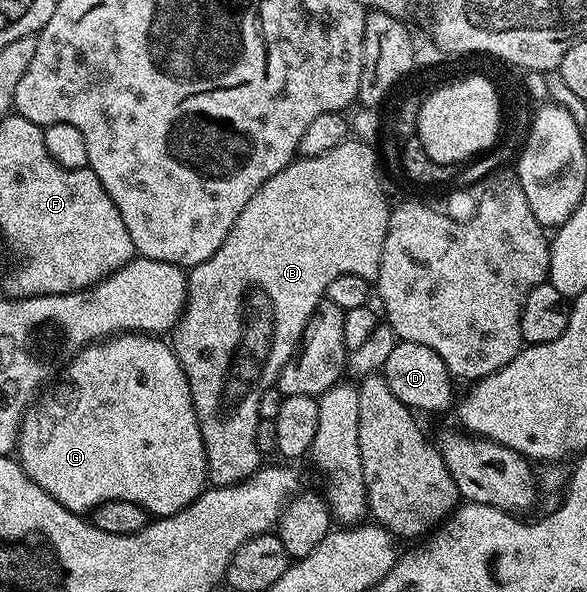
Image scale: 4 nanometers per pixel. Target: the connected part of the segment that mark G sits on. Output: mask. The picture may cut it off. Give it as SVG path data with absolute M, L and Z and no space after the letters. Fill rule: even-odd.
M123 333L95 341L89 347L85 347L75 359L70 360L69 370L70 383L66 379L60 380L61 378L59 378L53 386L43 390L22 419L22 427L18 431L16 458L21 463L26 476L36 485L40 485L40 489L44 489L44 493L48 493L53 499L60 501L60 505L64 505L64 509L79 513L93 512L94 508L99 507L101 503L107 503L113 499L144 501L149 514L154 517L175 515L180 509L192 505L192 501L196 501L196 497L200 497L208 486L206 454L204 453L204 441L200 437L200 425L196 417L188 377L176 357L173 346L162 337L141 333Z

